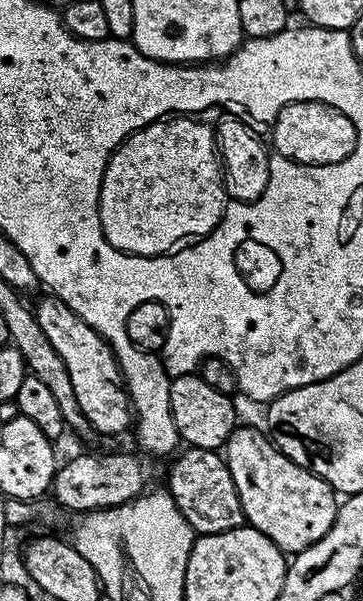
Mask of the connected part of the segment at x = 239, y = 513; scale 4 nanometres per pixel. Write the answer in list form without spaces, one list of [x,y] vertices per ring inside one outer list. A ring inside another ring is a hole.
[[[192,446],[183,449],[174,460],[170,466],[168,492],[195,535],[228,532],[246,522],[236,484],[232,484],[232,472],[228,472],[228,464],[219,451]]]

